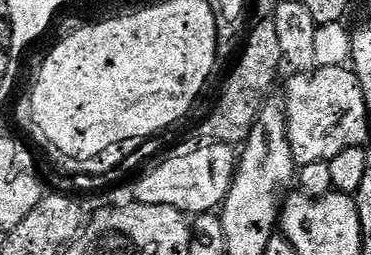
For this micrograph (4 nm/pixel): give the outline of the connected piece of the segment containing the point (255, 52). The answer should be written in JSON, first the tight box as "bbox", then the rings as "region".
{"bbox":[201,19,284,145],"region":[[[274,19],[263,20],[255,29],[248,31],[245,36],[247,45],[243,48],[243,57],[234,61],[235,69],[231,77],[223,84],[223,93],[219,101],[214,101],[211,115],[202,121],[201,128],[208,141],[217,144],[242,145],[253,130],[260,110],[272,95],[271,87],[279,76],[279,68],[284,67],[281,54],[281,42],[277,39],[277,26]]]}

